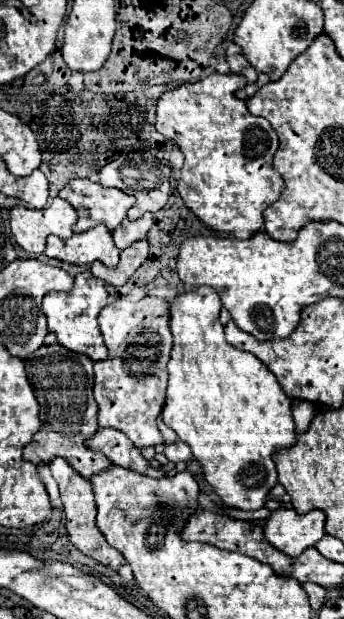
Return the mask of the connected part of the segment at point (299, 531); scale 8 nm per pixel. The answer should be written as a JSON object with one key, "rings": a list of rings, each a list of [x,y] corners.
{"rings":[[[278,509],[268,517],[264,535],[284,555],[298,557],[326,535],[324,521],[326,517],[318,509],[306,515],[298,515],[294,509]]]}

